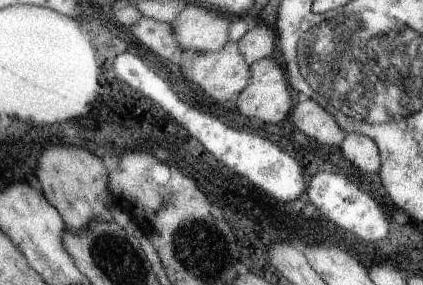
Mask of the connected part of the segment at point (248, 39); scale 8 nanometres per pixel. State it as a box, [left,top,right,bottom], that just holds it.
[240,23,277,63]

